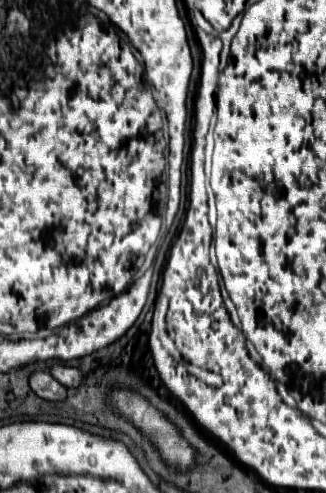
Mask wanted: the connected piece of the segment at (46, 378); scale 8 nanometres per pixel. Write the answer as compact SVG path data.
M34 372L30 378L30 388L44 400L64 400L68 396L68 388L54 380L48 372Z

